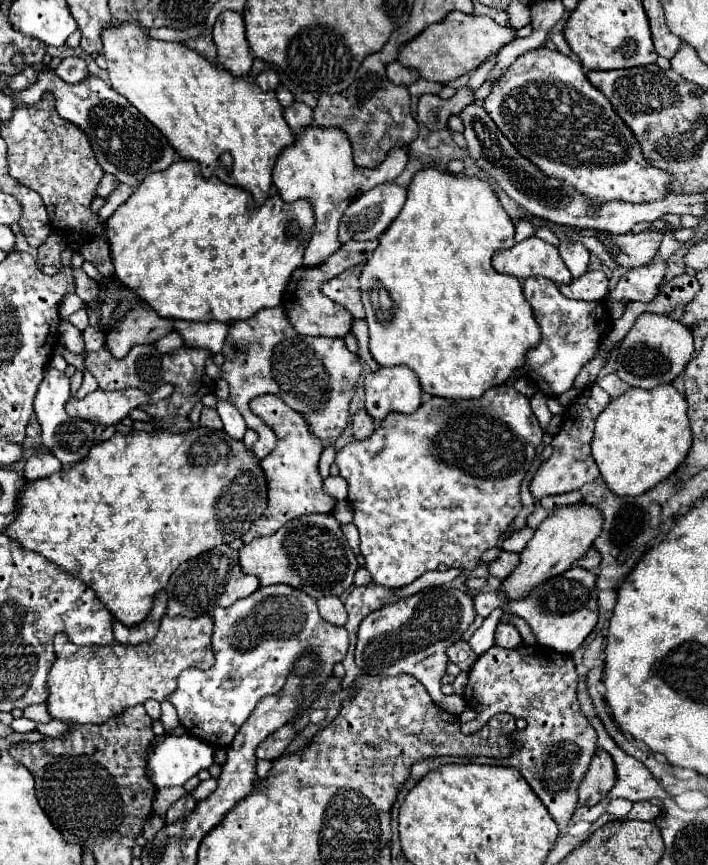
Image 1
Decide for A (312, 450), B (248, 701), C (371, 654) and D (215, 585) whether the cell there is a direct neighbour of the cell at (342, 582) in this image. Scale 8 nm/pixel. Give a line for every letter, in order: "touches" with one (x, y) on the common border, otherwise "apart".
A: touches (287, 522)
B: touches (291, 586)
C: apart
D: touches (245, 572)

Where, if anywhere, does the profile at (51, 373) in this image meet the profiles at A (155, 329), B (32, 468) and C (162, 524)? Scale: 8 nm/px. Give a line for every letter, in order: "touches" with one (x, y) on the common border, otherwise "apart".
A: apart
B: touches (55, 456)
C: touches (85, 456)

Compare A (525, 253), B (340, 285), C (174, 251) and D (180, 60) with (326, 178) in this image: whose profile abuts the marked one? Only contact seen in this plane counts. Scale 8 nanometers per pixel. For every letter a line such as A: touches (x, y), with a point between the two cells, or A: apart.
A: apart
B: apart
C: touches (314, 216)
D: touches (276, 161)

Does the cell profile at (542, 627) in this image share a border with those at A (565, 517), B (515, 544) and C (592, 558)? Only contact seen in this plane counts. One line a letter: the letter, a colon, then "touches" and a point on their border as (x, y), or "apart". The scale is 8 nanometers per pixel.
A: touches (539, 583)
B: apart
C: touches (583, 568)

